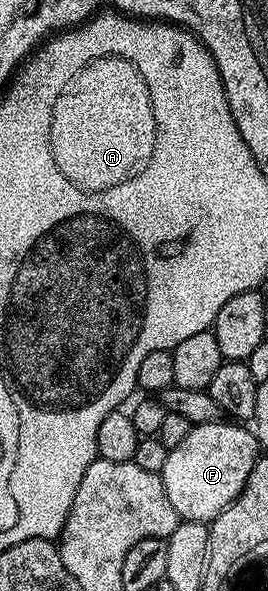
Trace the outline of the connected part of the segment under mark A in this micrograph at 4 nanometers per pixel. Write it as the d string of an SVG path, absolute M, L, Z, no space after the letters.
M110 56L90 62L65 86L53 106L50 144L62 174L84 191L106 191L143 172L155 147L155 115L150 91L138 67L127 59Z

